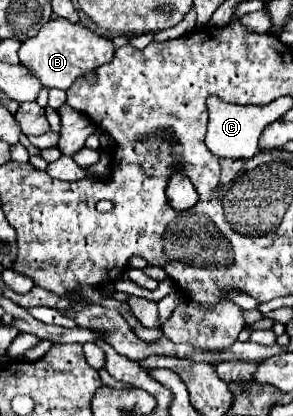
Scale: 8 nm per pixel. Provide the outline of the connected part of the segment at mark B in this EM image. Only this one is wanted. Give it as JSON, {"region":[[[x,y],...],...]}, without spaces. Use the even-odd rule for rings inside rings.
{"region":[[[63,18],[49,20],[35,38],[25,40],[19,48],[21,64],[47,88],[67,90],[85,72],[97,70],[101,64],[113,60],[113,42],[91,32],[83,24],[73,24]]]}

